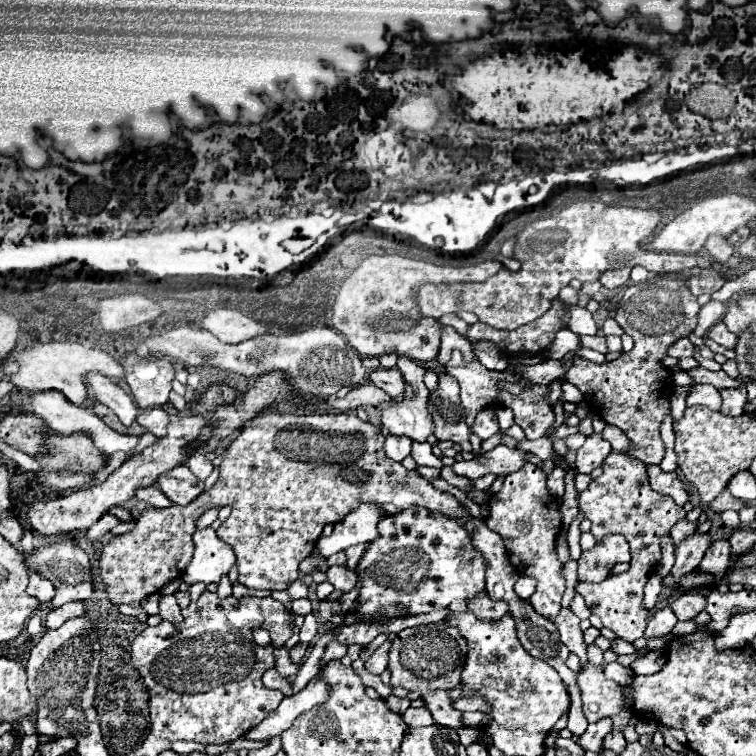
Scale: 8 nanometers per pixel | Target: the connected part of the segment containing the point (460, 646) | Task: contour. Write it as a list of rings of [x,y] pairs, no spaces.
[[[436,623],[432,625],[432,629],[430,627],[404,629],[392,639],[392,647],[388,655],[390,657],[388,671],[392,675],[392,687],[418,691],[436,723],[450,729],[460,729],[464,727],[462,711],[456,711],[452,707],[452,699],[448,693],[456,685],[460,685],[462,663],[466,663],[466,651],[468,651],[466,639],[462,639],[462,633],[458,631],[458,627]]]

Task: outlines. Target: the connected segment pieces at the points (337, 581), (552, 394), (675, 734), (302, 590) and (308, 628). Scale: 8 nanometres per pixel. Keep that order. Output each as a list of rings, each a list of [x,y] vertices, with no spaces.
[[[328,567],[326,577],[328,577],[328,583],[332,583],[334,589],[342,591],[342,593],[352,591],[358,583],[358,575],[354,571],[350,571],[348,567]]]
[[[555,380],[549,384],[549,391],[546,393],[546,401],[554,407],[556,402],[559,402],[562,395],[561,381]]]
[[[660,725],[660,733],[664,735],[664,741],[670,749],[674,749],[674,751],[686,749],[686,735],[680,729],[670,729],[666,725]]]
[[[296,579],[296,583],[290,583],[290,587],[286,589],[290,599],[300,599],[300,597],[308,597],[308,587],[306,583],[302,583],[300,579]]]
[[[308,613],[304,617],[302,627],[300,627],[300,641],[302,643],[312,643],[314,637],[316,637],[316,633],[318,633],[318,621],[316,621],[314,613]]]

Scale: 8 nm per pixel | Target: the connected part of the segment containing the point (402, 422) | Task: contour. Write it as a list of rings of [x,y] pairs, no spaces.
[[[416,397],[410,401],[402,399],[394,405],[384,407],[382,427],[386,427],[392,435],[406,435],[412,441],[420,443],[424,443],[434,433],[428,405]]]

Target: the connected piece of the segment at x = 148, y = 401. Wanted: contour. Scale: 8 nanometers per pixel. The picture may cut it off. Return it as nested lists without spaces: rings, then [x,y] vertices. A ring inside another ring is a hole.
[[[130,353],[124,359],[124,375],[126,383],[132,389],[136,403],[142,409],[160,407],[168,401],[170,383],[174,379],[172,363],[166,359],[140,359]]]

